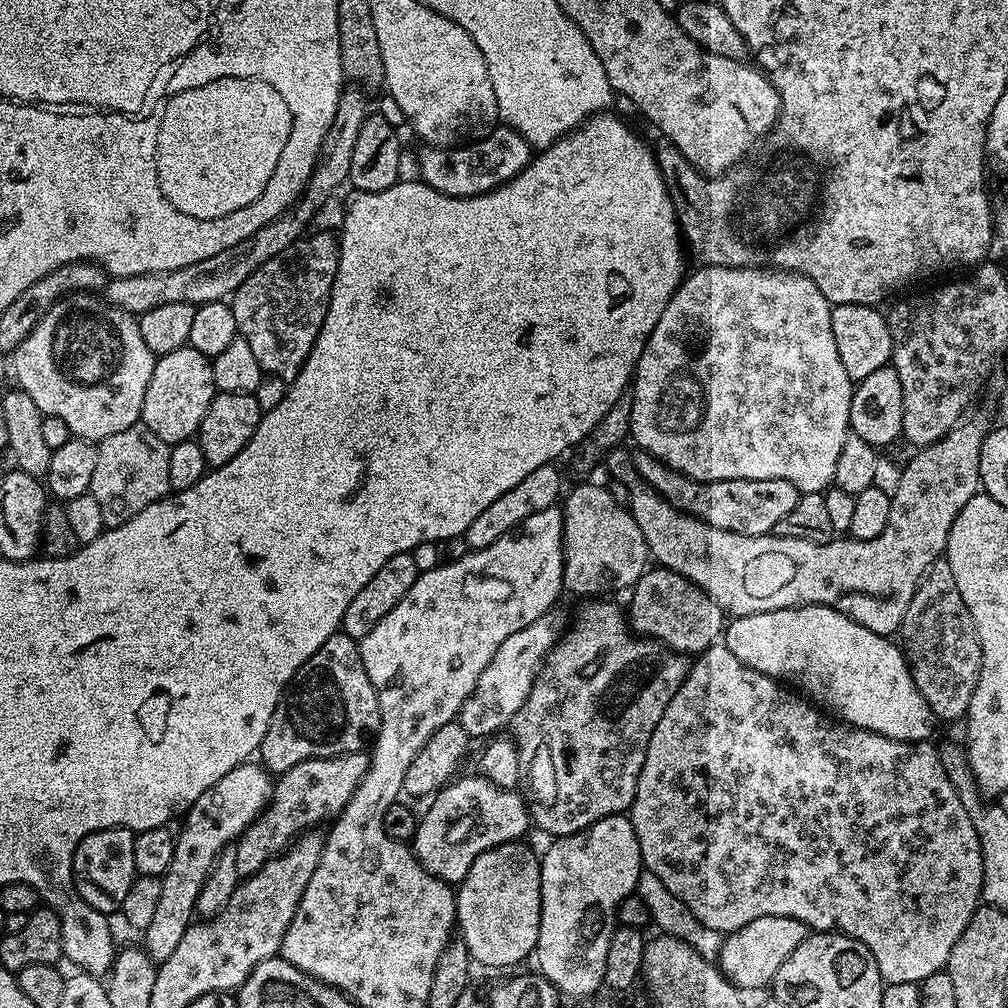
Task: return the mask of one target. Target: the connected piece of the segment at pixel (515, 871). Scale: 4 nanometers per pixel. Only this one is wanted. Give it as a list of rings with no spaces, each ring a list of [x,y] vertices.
[[[524,842],[494,846],[470,866],[466,878],[461,880],[456,892],[456,923],[459,939],[468,948],[469,957],[488,968],[508,968],[531,957],[540,942],[540,862]]]

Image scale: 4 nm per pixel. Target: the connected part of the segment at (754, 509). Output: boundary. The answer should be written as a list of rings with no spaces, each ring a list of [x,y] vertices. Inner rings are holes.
[[[643,450],[634,456],[636,469],[645,484],[649,484],[657,494],[665,496],[679,512],[697,516],[702,522],[718,530],[730,530],[743,536],[767,536],[794,510],[802,493],[785,480],[692,480],[680,472],[675,472],[661,460]]]

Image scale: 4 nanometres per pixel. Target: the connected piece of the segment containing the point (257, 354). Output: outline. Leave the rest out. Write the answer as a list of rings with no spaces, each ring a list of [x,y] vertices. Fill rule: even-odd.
[[[316,232],[293,242],[250,274],[230,297],[239,339],[250,342],[254,358],[269,376],[292,381],[316,345],[340,265],[335,235]]]

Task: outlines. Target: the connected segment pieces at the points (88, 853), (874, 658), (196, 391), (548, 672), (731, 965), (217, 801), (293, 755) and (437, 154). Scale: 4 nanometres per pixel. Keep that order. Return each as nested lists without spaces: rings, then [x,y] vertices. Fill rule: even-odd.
[[[107,828],[82,838],[76,853],[72,855],[72,875],[80,897],[94,906],[94,910],[105,914],[119,913],[126,902],[126,893],[137,877],[134,866],[134,833],[129,828]]]
[[[802,604],[799,608],[783,608],[782,610],[774,610],[773,612],[759,612],[758,614],[750,614],[749,616],[738,616],[727,621],[722,633],[724,647],[730,650],[730,654],[734,654],[734,658],[738,658],[738,662],[742,662],[746,666],[750,666],[754,670],[766,674],[771,680],[781,681],[785,685],[799,690],[813,705],[819,706],[825,713],[831,714],[835,719],[845,724],[851,724],[853,728],[865,728],[871,732],[877,732],[891,740],[907,740],[909,742],[927,741],[929,739],[928,735],[932,732],[932,724],[934,725],[932,711],[930,710],[930,706],[926,706],[926,698],[922,698],[922,694],[914,682],[912,672],[908,669],[908,662],[904,659],[903,651],[895,643],[892,645],[892,642],[889,637],[874,634],[874,630],[866,630],[866,626],[862,626],[858,622],[846,618],[846,614],[842,614],[838,610],[827,608],[821,604]]]
[[[187,346],[176,349],[157,359],[150,374],[150,386],[146,386],[140,420],[150,430],[154,430],[162,442],[170,446],[180,444],[199,433],[202,418],[216,393],[211,359]]]
[[[588,602],[584,609],[576,616],[576,621],[571,621],[570,627],[544,660],[544,667],[536,676],[534,686],[522,702],[522,706],[512,719],[510,725],[510,738],[516,743],[518,758],[520,759],[520,788],[524,803],[528,806],[528,814],[533,825],[536,824],[544,832],[549,832],[549,837],[559,838],[581,832],[607,816],[619,816],[627,813],[632,807],[632,799],[638,786],[638,774],[642,774],[642,766],[646,762],[646,750],[650,746],[650,738],[654,734],[654,726],[658,726],[662,714],[666,714],[666,706],[670,706],[670,698],[678,694],[678,686],[688,676],[690,660],[687,655],[671,651],[663,644],[641,638],[630,631],[630,625],[625,613],[616,604],[600,604],[604,602]]]
[[[754,918],[754,922],[742,926],[742,930],[729,932],[723,937],[718,953],[718,967],[728,982],[736,985],[737,989],[771,985],[774,974],[778,974],[778,966],[782,966],[782,962],[786,962],[786,958],[790,958],[798,946],[802,946],[809,934],[807,926],[794,918]]]
[[[245,762],[234,770],[230,770],[230,774],[226,774],[226,778],[214,782],[214,786],[210,786],[210,790],[206,790],[206,794],[202,794],[202,798],[198,798],[198,802],[194,802],[187,812],[183,813],[184,829],[179,829],[176,838],[174,862],[170,862],[167,872],[160,881],[162,894],[158,898],[154,919],[150,921],[150,926],[146,926],[142,930],[142,936],[144,936],[142,947],[144,953],[152,959],[153,964],[158,966],[163,960],[170,958],[170,954],[174,954],[178,942],[182,942],[182,934],[186,934],[189,924],[193,923],[196,899],[202,890],[202,884],[206,882],[209,870],[222,854],[222,850],[239,840],[241,834],[263,814],[264,807],[272,799],[273,783],[273,777],[259,763]]]
[[[337,630],[333,636],[326,638],[326,642],[322,642],[322,646],[314,653],[308,661],[302,665],[296,672],[296,677],[288,685],[284,697],[281,698],[280,704],[274,710],[274,718],[270,718],[270,726],[266,730],[266,738],[262,738],[258,760],[261,765],[269,773],[279,774],[290,770],[290,766],[294,766],[298,762],[306,762],[310,758],[322,758],[323,756],[341,756],[342,754],[350,754],[351,752],[365,751],[375,741],[376,731],[380,729],[380,707],[378,706],[378,698],[374,686],[370,682],[370,678],[366,674],[366,666],[362,666],[362,654],[360,653],[360,645],[355,640],[351,640],[343,630]]]
[[[496,126],[491,129],[487,134],[480,136],[477,139],[473,139],[471,142],[461,143],[459,146],[455,147],[431,147],[424,146],[421,147],[421,152],[418,152],[418,176],[421,181],[425,184],[429,184],[431,188],[434,190],[438,190],[439,192],[445,192],[446,194],[450,194],[451,196],[477,196],[478,194],[482,194],[483,192],[493,192],[496,188],[505,184],[508,180],[513,180],[518,173],[521,172],[524,168],[527,168],[529,164],[532,162],[532,157],[534,155],[534,149],[531,148],[530,145],[526,142],[526,138],[522,138],[522,134],[518,134],[512,128],[507,126]]]

